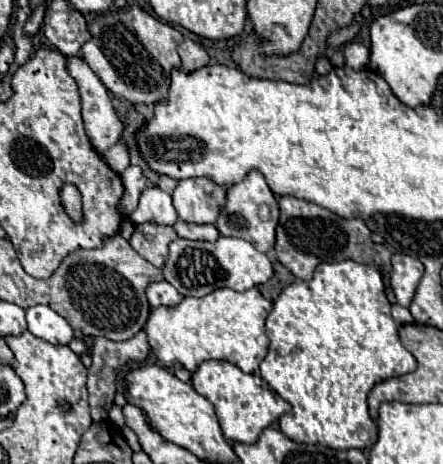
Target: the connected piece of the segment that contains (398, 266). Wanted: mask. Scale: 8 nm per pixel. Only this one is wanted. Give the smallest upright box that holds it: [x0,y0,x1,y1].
[390,253,422,307]

